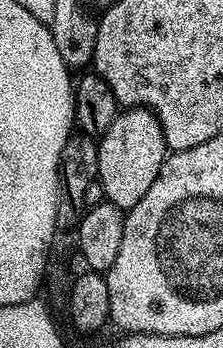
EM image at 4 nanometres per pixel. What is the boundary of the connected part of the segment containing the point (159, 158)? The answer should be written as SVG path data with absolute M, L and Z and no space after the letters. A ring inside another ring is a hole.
M144 108L122 109L111 124L111 128L107 128L107 132L101 135L97 142L97 151L99 152L97 181L103 184L105 201L115 204L126 212L135 204L139 204L143 196L147 196L147 191L151 188L151 184L155 184L155 176L159 176L159 168L165 163L167 157L163 128L157 117Z

